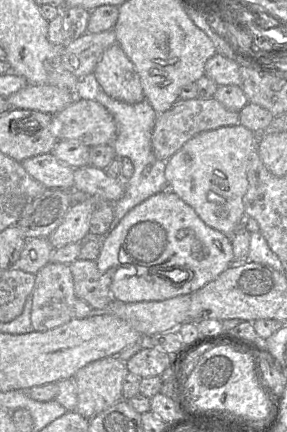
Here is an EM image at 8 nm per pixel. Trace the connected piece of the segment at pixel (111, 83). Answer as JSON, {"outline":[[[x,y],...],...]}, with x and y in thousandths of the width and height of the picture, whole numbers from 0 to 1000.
{"outline":[[[411,100],[359,120],[321,169],[321,188],[401,231],[467,241],[505,229],[470,153]]]}

